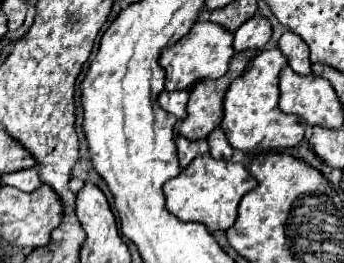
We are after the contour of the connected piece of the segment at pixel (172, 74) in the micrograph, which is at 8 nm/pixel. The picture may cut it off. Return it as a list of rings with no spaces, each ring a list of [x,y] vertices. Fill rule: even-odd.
[[[197,22],[187,36],[183,36],[177,44],[167,46],[159,58],[161,66],[165,68],[165,90],[159,94],[159,104],[173,116],[183,118],[189,100],[187,88],[191,88],[195,82],[205,78],[221,78],[227,72],[229,60],[233,56],[231,44],[233,44],[233,32],[213,22]],[[171,90],[179,90],[179,92],[171,92]]]

